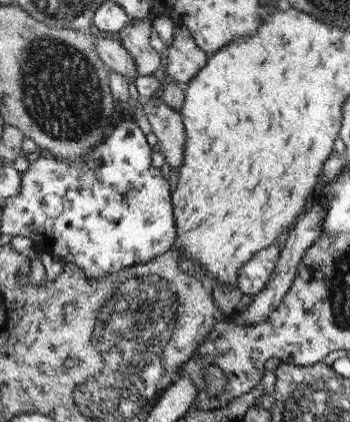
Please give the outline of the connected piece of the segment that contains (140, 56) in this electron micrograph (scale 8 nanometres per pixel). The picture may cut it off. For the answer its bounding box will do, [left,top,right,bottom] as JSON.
[117,18,162,76]

